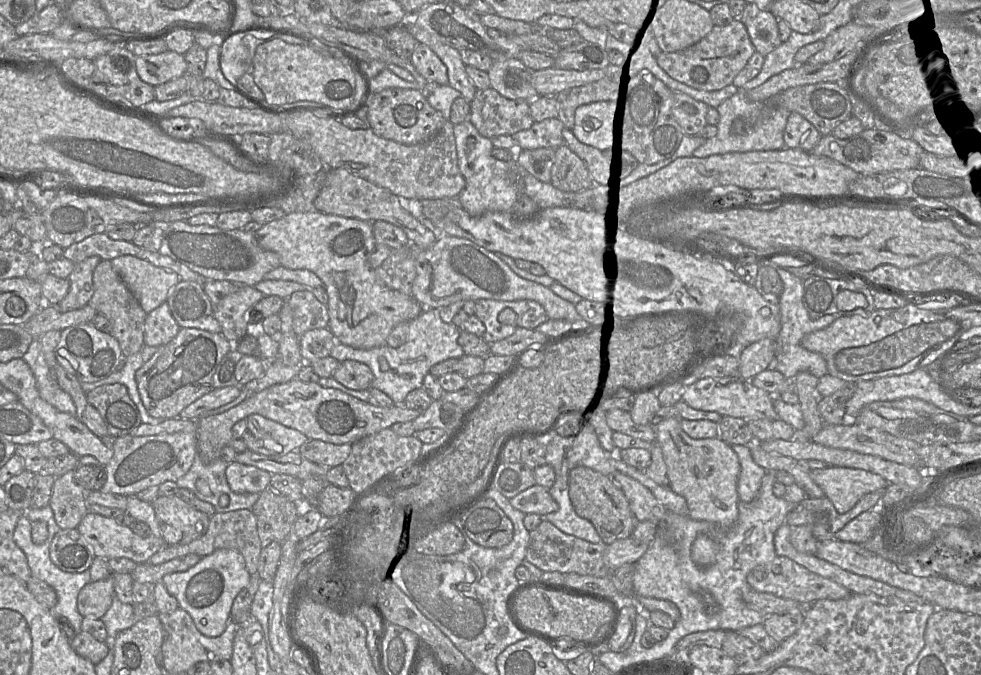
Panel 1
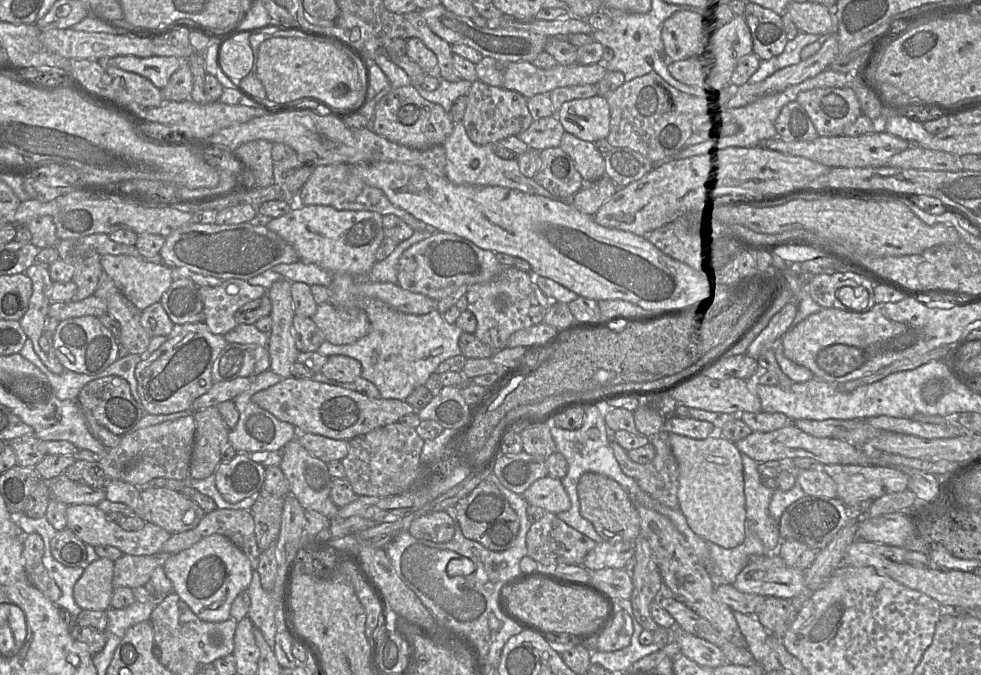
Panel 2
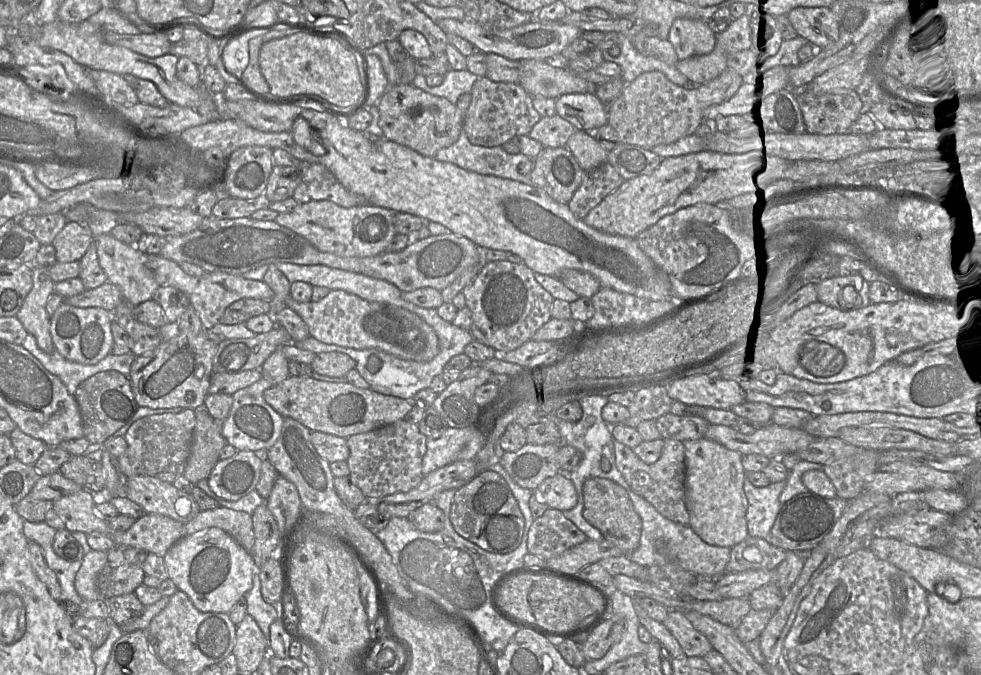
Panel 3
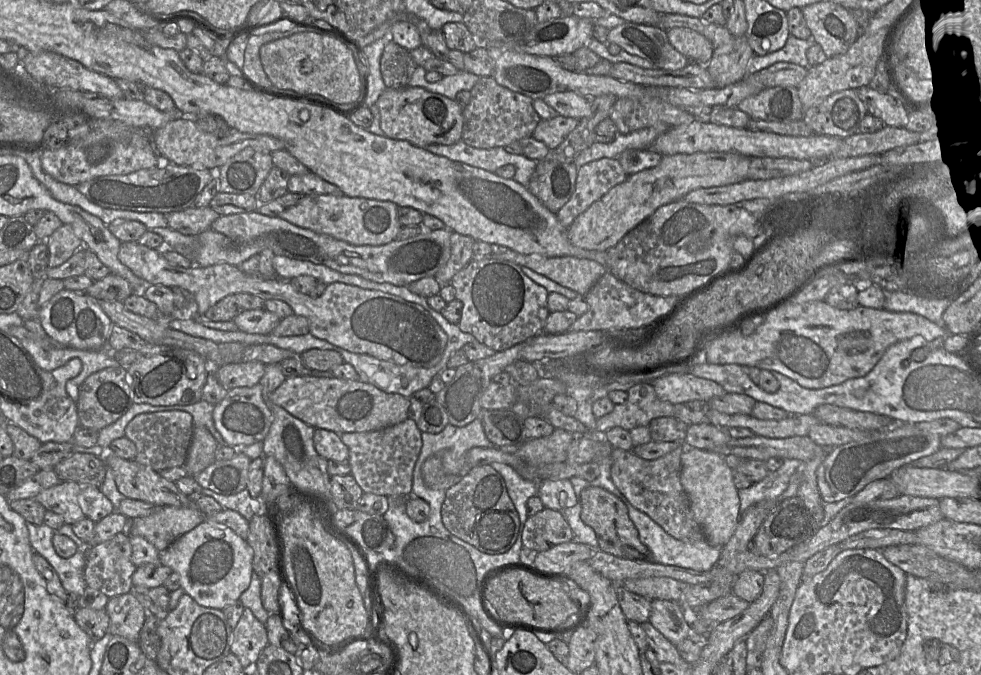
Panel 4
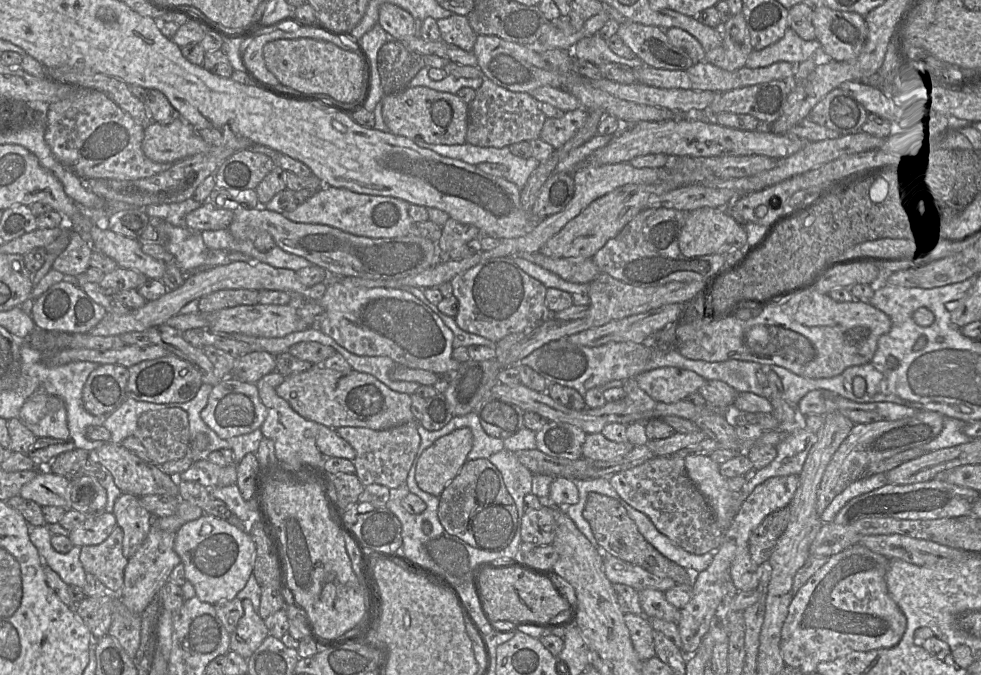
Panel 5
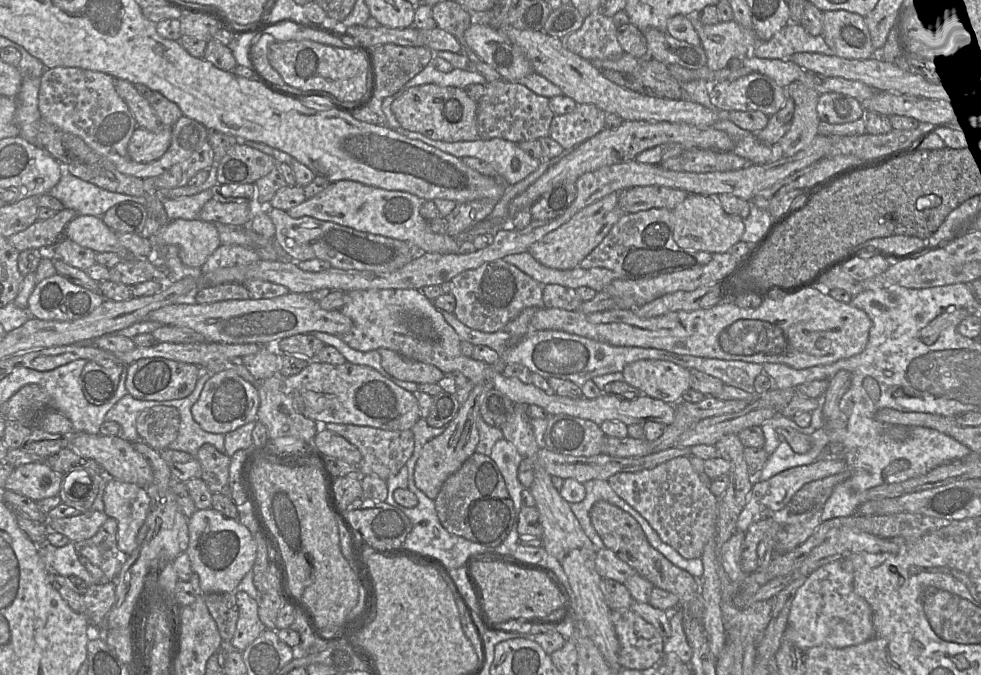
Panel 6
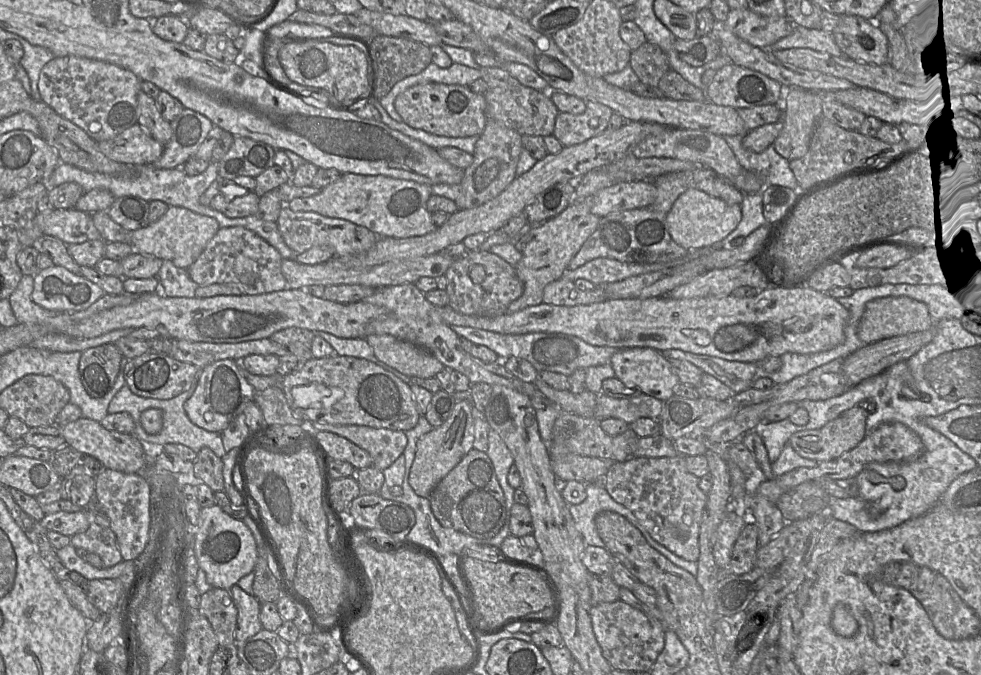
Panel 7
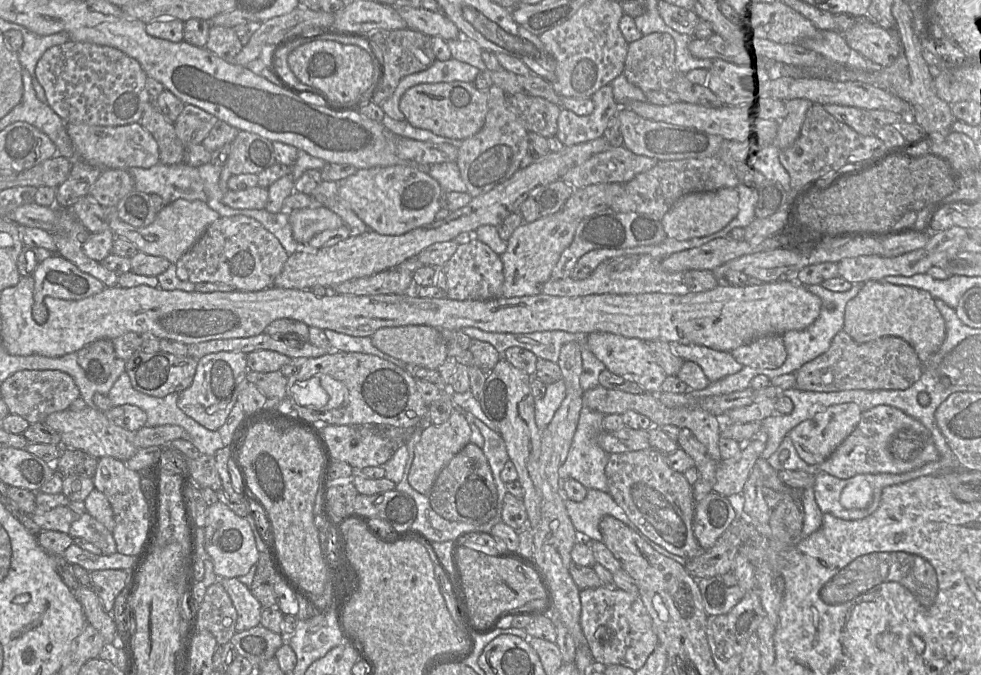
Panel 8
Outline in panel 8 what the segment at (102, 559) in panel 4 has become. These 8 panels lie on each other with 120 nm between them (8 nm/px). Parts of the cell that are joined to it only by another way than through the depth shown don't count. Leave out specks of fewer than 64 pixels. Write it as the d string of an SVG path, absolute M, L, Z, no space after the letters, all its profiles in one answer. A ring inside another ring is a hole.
M71 501L68 507L75 515L69 530L72 538L82 538L94 544L102 551L102 555L112 555L117 552L112 532L88 512L84 502Z

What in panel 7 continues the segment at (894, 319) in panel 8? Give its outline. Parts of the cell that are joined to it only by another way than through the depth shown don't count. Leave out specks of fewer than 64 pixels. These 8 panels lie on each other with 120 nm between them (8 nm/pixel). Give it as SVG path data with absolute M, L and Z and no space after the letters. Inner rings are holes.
M906 296L869 301L859 321L857 336L865 344L933 327L928 307Z

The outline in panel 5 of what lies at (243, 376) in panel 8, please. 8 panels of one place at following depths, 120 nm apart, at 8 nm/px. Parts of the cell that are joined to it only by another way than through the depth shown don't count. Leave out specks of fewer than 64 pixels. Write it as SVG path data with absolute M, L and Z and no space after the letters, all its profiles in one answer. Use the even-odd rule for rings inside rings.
M227 377L212 387L207 405L201 411L200 416L221 439L229 440L260 429L266 418L266 408L259 398L256 384Z

